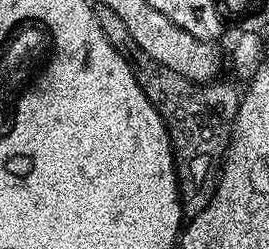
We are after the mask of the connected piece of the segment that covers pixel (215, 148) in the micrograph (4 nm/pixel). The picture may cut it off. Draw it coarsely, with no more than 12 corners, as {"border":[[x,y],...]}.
{"border":[[141,57],[183,217],[210,204],[241,91]]}

